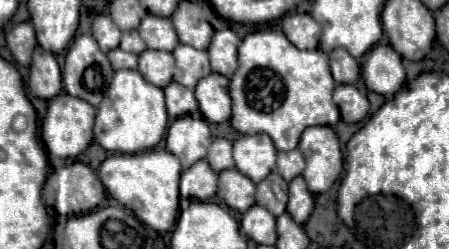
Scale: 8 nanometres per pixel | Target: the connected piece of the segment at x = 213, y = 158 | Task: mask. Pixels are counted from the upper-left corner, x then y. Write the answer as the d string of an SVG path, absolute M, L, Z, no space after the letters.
M214 139L210 149L208 149L208 163L210 167L220 173L228 167L234 167L234 159L232 159L232 141L228 139Z

